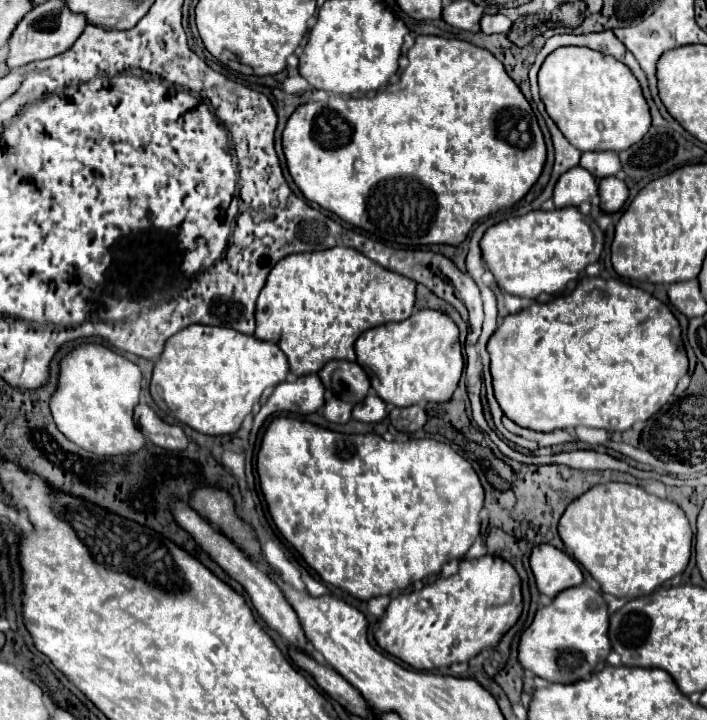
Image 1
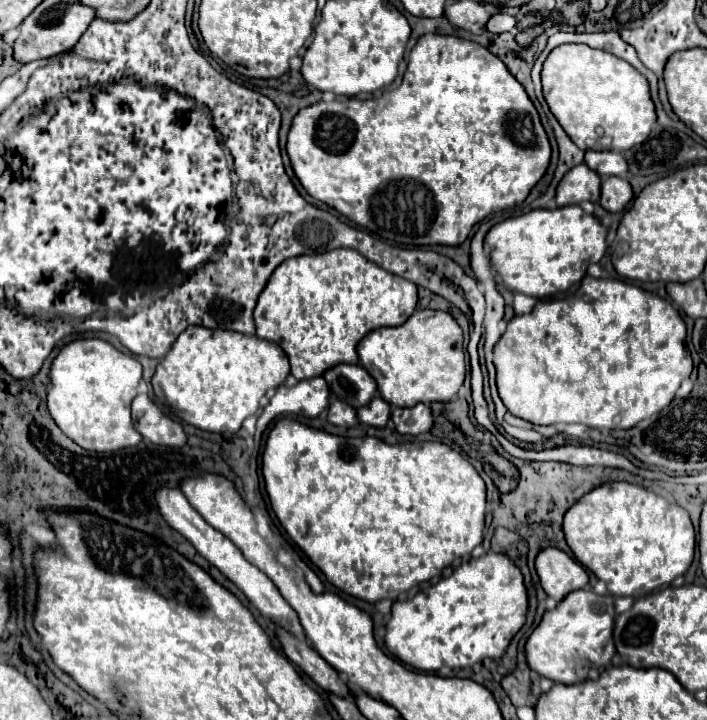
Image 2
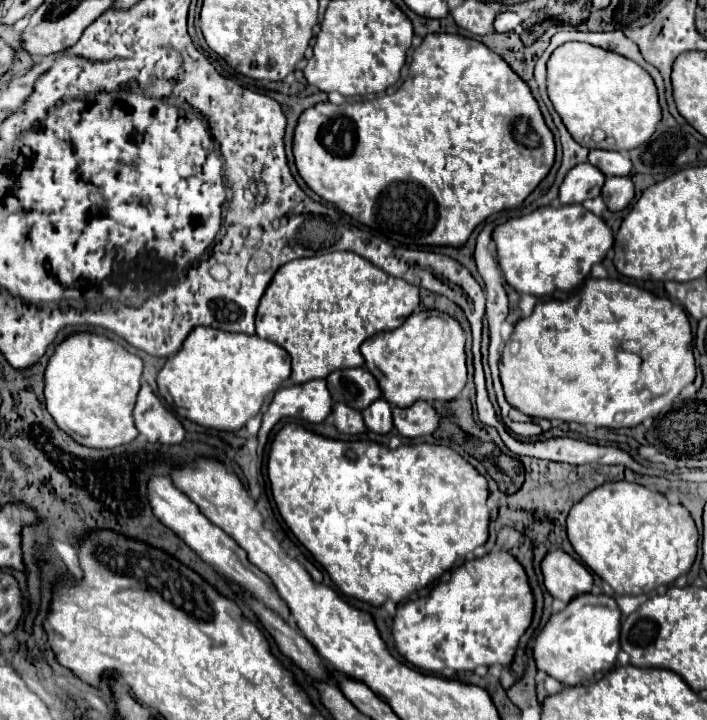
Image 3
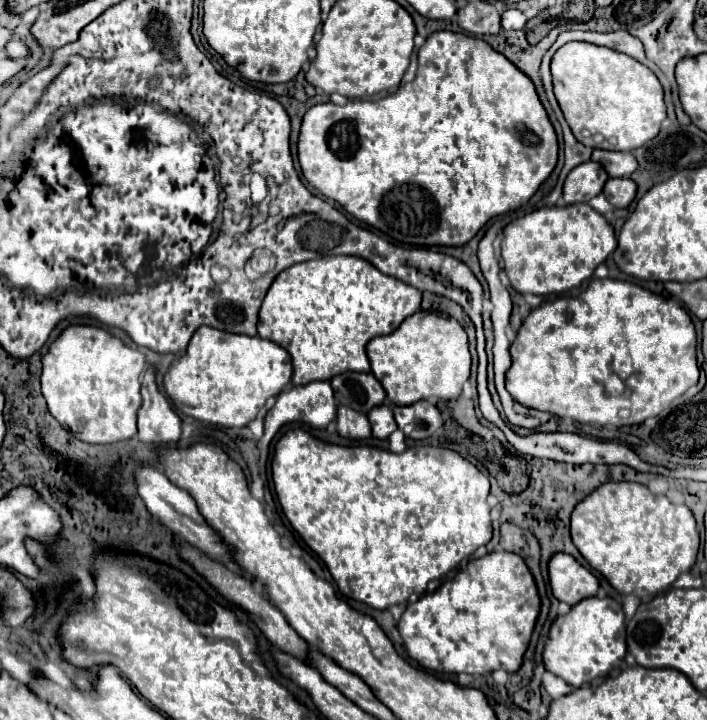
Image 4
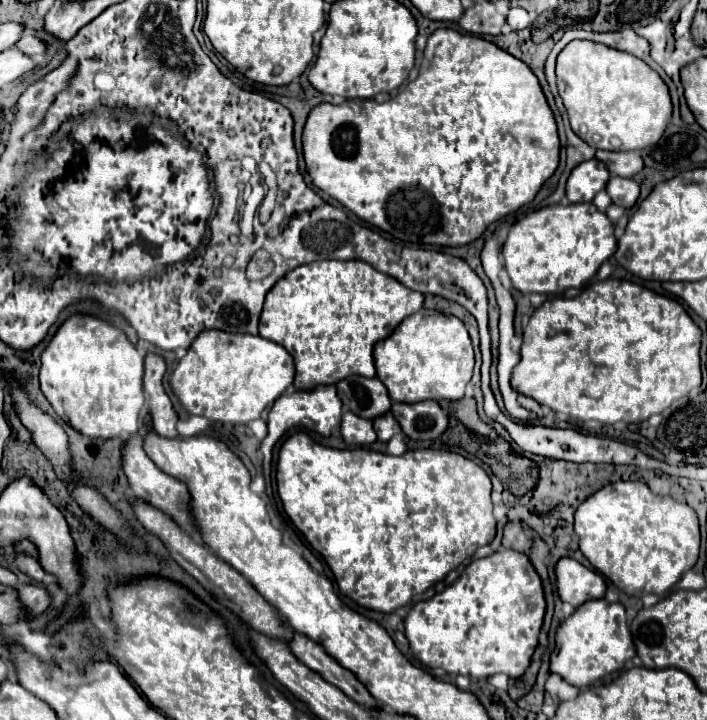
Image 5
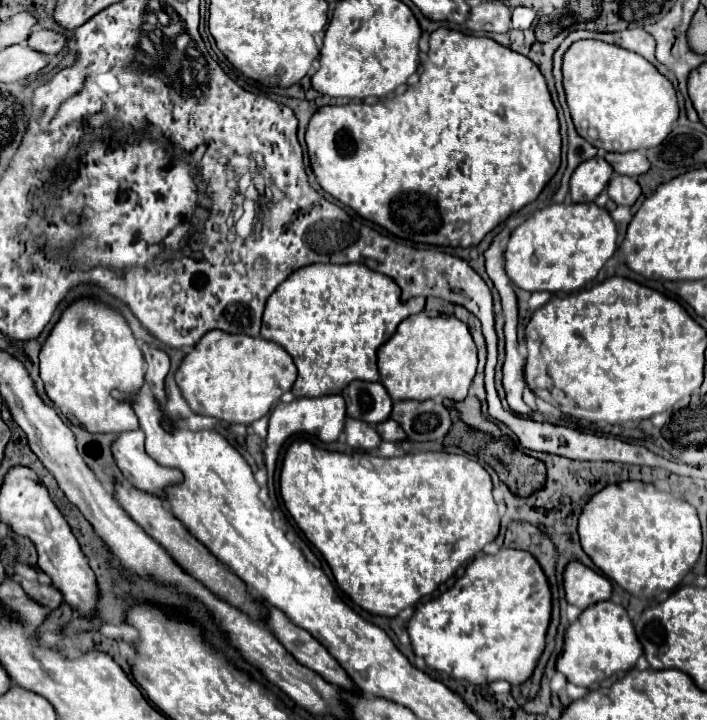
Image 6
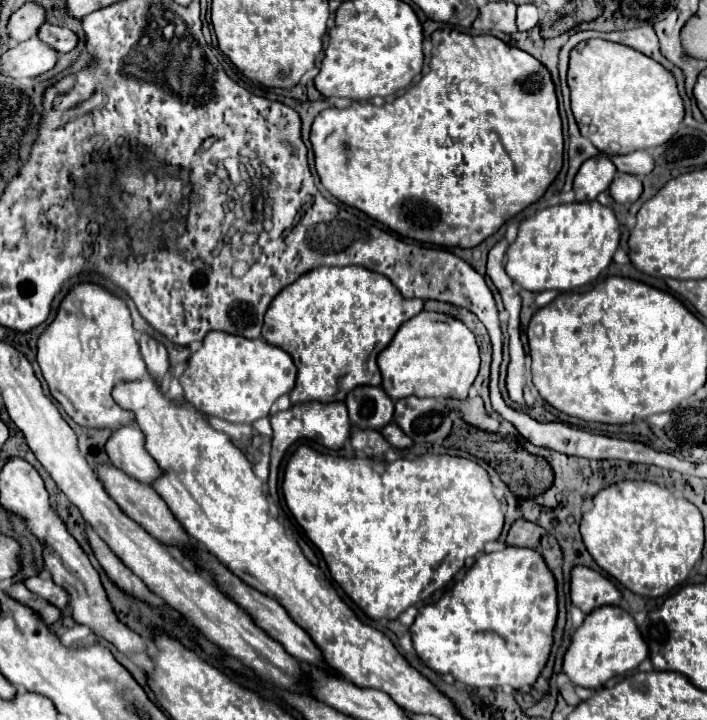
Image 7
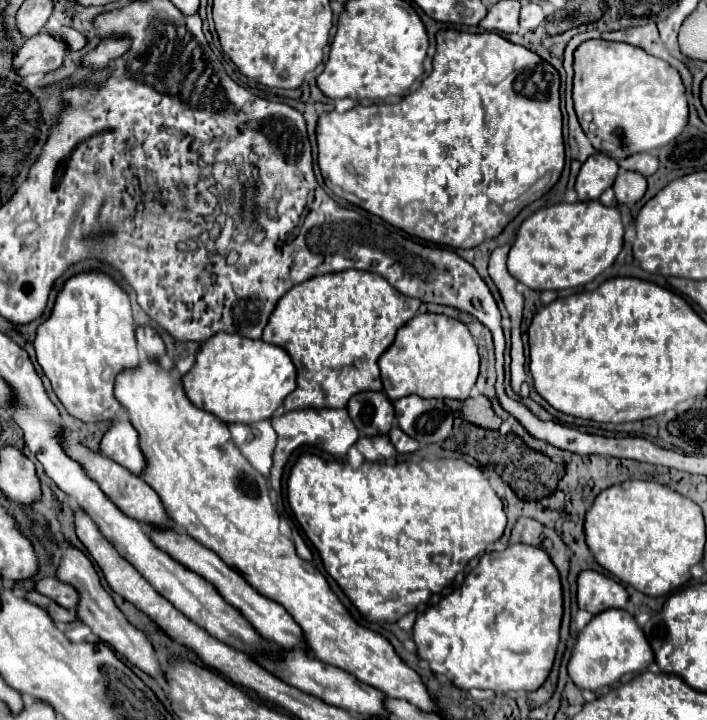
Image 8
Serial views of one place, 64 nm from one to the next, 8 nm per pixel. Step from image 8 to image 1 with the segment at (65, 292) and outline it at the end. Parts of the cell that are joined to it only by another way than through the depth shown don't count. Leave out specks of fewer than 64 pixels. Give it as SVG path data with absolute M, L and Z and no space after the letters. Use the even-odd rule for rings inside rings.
M82 344L60 362L60 388L50 400L50 410L60 432L92 454L140 452L146 442L132 416L140 390L142 372L136 364L102 344Z

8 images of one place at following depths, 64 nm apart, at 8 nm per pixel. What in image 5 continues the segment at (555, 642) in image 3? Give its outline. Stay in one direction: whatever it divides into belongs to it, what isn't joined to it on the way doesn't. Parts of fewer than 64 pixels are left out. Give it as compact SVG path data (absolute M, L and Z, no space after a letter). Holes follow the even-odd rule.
M598 598L584 602L572 616L560 622L556 630L556 648L550 654L550 672L560 674L576 688L588 688L592 682L604 678L606 674L620 670L632 656L634 646L624 606L620 602Z

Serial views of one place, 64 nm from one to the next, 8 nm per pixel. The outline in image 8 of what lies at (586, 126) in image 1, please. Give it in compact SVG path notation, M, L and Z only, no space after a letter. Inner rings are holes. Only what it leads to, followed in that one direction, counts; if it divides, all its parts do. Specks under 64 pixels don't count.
M586 40L574 52L574 88L572 100L576 116L582 120L584 114L592 114L592 124L596 126L588 138L594 148L614 160L622 160L636 152L648 152L672 142L688 124L688 100L680 74L664 60L646 54L644 50L608 40Z

